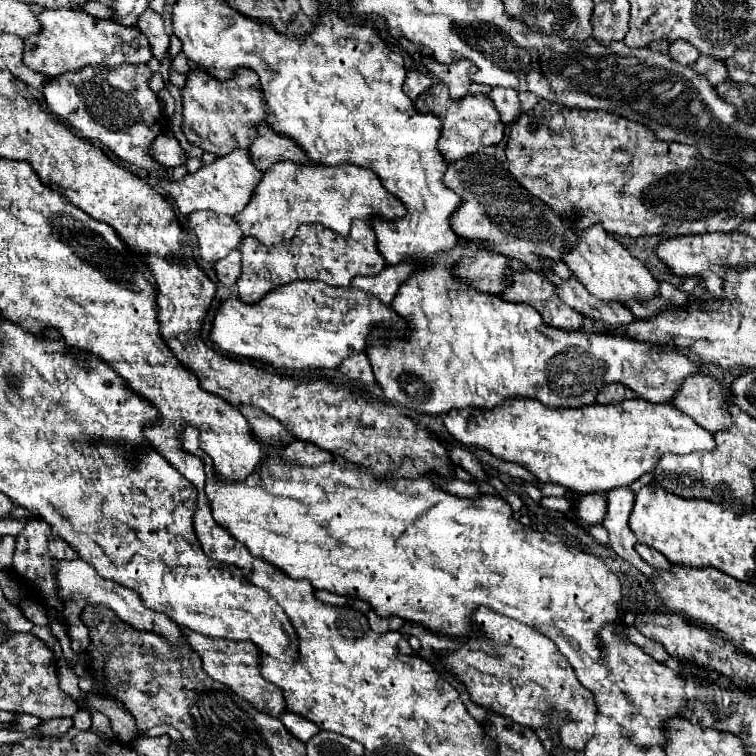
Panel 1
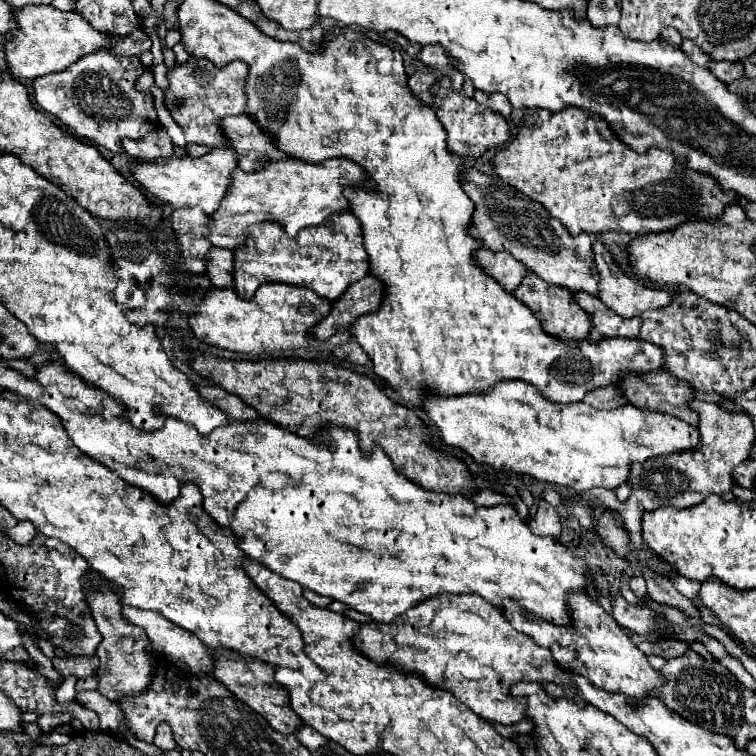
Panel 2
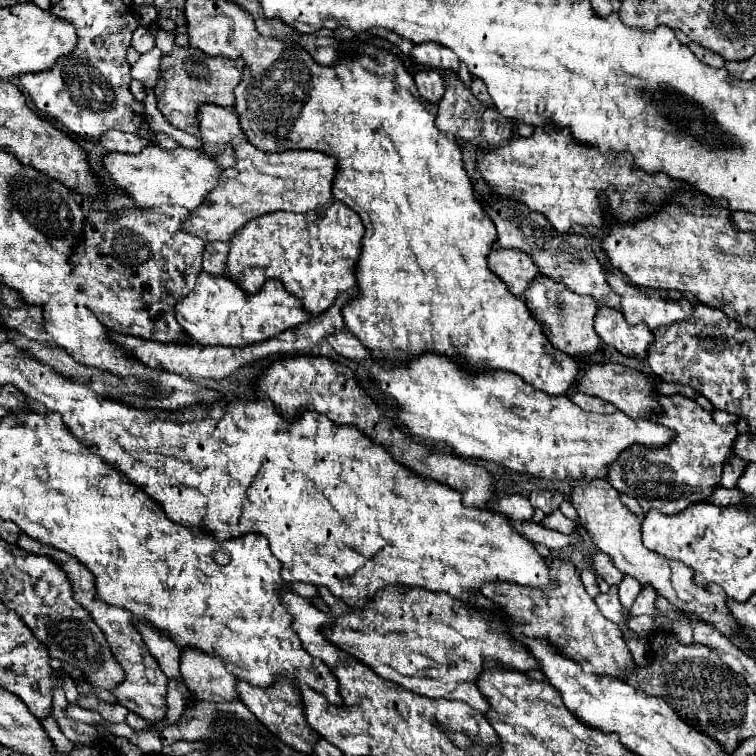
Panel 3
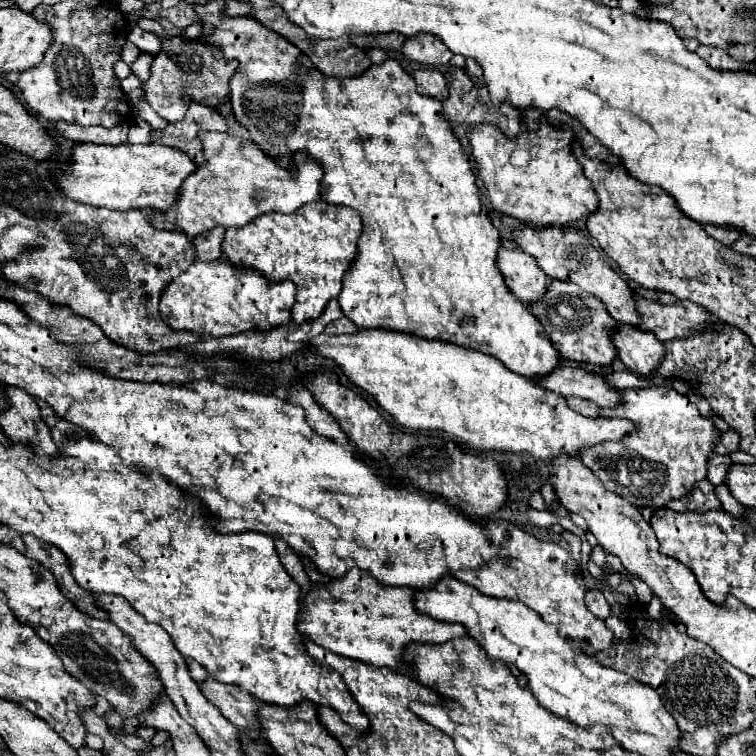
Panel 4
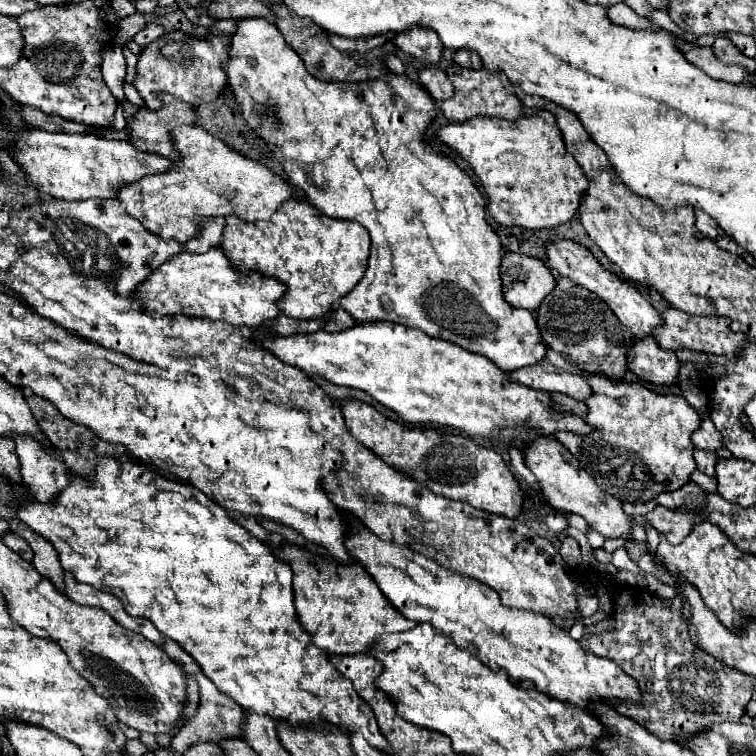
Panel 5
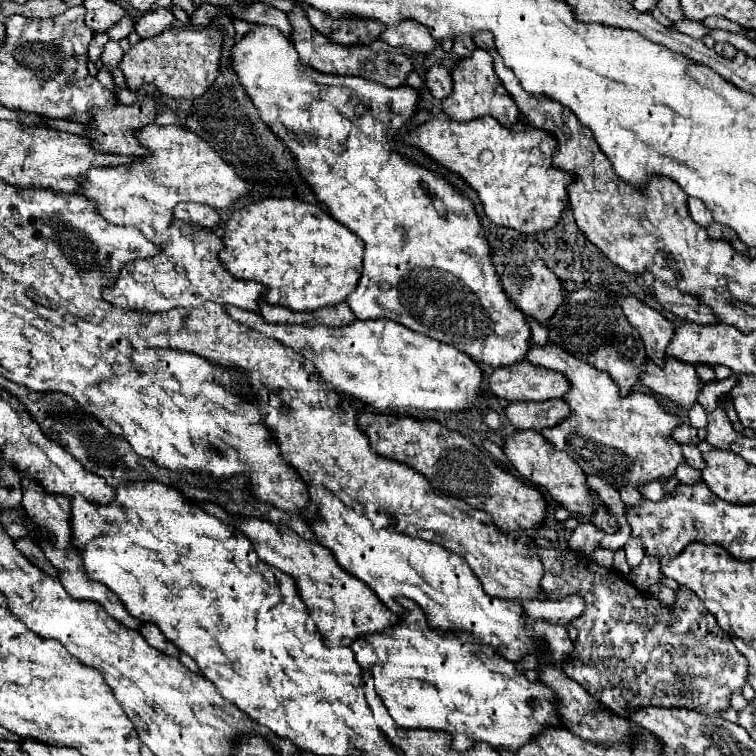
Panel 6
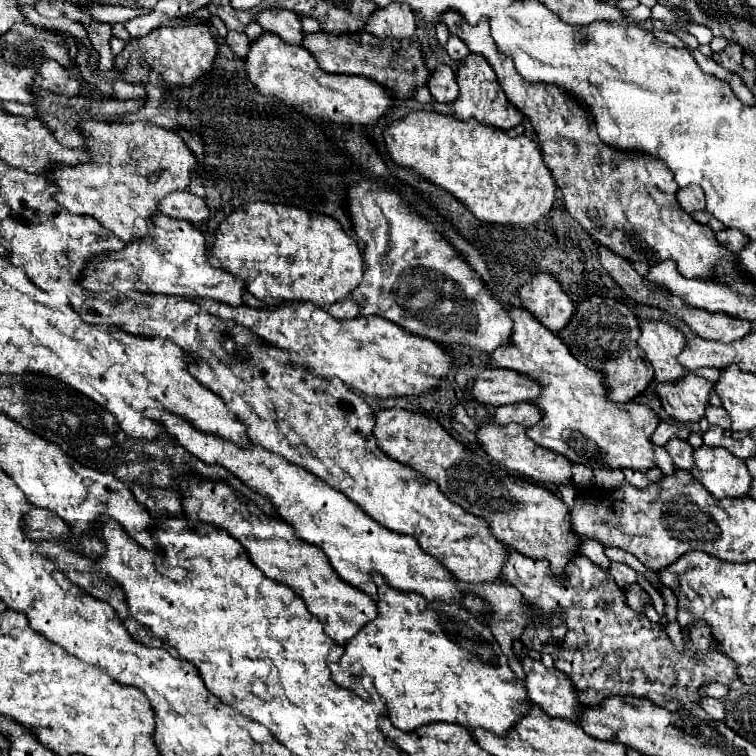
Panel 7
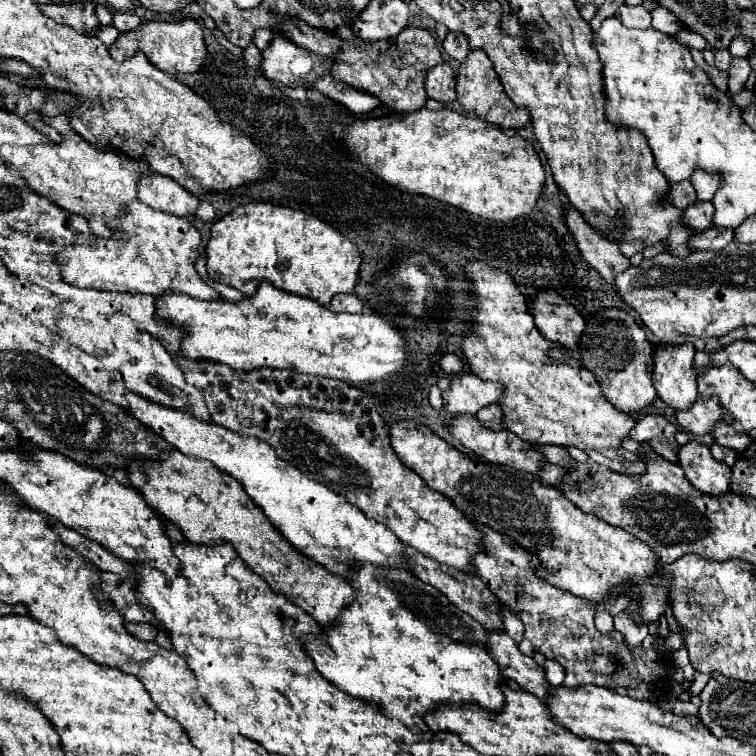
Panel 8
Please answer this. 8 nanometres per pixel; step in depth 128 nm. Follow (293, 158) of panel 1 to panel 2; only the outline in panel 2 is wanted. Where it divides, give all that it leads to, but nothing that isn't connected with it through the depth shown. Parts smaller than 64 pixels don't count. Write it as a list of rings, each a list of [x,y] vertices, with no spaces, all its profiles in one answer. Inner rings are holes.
[[[226,116],[220,120],[220,128],[224,136],[228,136],[232,150],[238,154],[238,168],[244,172],[256,170],[258,158],[270,158],[270,160],[280,160],[286,158],[274,142],[258,128],[258,124],[248,116]]]

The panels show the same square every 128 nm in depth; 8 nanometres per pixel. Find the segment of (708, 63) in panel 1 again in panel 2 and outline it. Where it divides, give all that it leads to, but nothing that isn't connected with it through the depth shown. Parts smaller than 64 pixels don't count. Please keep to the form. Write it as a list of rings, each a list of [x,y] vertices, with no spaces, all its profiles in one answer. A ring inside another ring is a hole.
[[[712,62],[708,70],[712,70],[712,74],[716,74],[716,78],[726,84],[744,76],[744,66],[740,62]]]

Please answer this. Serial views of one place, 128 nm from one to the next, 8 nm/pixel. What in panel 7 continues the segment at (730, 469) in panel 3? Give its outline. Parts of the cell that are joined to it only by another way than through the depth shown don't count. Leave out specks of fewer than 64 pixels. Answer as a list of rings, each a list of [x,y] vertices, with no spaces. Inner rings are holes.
[[[672,438],[666,442],[666,452],[672,456],[674,464],[678,468],[684,468],[684,470],[690,470],[692,468],[692,446],[680,438]]]

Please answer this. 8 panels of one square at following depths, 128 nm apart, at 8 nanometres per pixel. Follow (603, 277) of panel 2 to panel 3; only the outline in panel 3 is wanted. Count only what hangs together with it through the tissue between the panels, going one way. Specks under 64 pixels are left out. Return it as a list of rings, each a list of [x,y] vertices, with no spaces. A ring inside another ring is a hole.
[[[606,272],[608,284],[622,298],[622,310],[628,324],[646,324],[650,330],[658,330],[662,326],[670,326],[674,322],[686,320],[694,312],[694,304],[688,298],[680,300],[654,300],[648,292],[642,292],[638,286],[628,284],[628,280]]]

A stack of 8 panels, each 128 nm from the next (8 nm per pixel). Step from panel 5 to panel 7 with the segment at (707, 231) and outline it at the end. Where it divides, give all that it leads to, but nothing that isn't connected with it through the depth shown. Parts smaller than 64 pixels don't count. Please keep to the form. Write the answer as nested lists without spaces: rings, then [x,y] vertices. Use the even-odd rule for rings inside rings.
[[[686,186],[686,188],[678,188],[676,192],[678,204],[686,210],[686,212],[696,212],[696,210],[706,210],[706,200],[704,200],[704,190],[700,186]]]

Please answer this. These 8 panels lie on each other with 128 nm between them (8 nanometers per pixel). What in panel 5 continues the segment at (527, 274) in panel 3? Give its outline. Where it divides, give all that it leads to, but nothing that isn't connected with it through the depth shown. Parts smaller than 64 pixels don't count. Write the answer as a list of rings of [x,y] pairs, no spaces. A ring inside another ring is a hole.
[[[506,252],[502,258],[502,292],[504,298],[526,310],[538,310],[540,302],[554,290],[556,280],[550,268],[532,256]]]

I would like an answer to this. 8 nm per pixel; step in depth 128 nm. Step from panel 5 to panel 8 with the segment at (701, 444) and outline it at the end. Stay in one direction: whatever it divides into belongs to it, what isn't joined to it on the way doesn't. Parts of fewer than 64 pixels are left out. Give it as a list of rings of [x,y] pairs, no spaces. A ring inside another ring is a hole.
[[[646,414],[642,418],[636,420],[636,426],[630,430],[630,438],[638,440],[638,442],[648,442],[654,436],[662,434],[662,426],[666,424],[666,420],[658,414]]]

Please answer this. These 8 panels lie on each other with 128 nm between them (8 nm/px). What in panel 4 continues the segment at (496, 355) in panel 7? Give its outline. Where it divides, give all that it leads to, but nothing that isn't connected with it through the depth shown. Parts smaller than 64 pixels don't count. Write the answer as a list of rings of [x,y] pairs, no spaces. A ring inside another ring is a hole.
[[[648,386],[648,388],[628,388],[620,392],[620,404],[614,408],[600,408],[600,416],[626,418],[636,424],[636,428],[618,442],[600,442],[592,448],[580,450],[580,460],[594,472],[594,476],[604,484],[608,492],[614,492],[626,498],[632,506],[666,506],[670,498],[688,496],[696,482],[706,478],[706,462],[714,448],[714,442],[720,438],[720,430],[714,424],[700,416],[698,408],[674,388],[668,386]]]

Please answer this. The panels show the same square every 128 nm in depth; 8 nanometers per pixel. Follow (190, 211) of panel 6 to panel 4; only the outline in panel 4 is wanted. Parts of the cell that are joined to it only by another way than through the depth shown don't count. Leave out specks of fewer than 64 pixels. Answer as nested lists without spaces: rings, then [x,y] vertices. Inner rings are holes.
[[[214,226],[210,232],[202,232],[200,236],[196,236],[192,240],[194,250],[196,250],[196,258],[202,262],[212,262],[216,258],[222,256],[222,238],[224,238],[224,228]]]

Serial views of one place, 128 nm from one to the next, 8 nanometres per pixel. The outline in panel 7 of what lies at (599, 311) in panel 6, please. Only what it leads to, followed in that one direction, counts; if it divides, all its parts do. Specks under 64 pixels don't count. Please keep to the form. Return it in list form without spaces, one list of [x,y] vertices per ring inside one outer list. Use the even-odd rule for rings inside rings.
[[[598,296],[586,298],[578,304],[578,312],[572,322],[558,336],[568,344],[576,360],[604,374],[608,398],[612,402],[632,402],[654,378],[652,366],[646,362],[646,356],[638,346],[640,322],[626,304]]]

